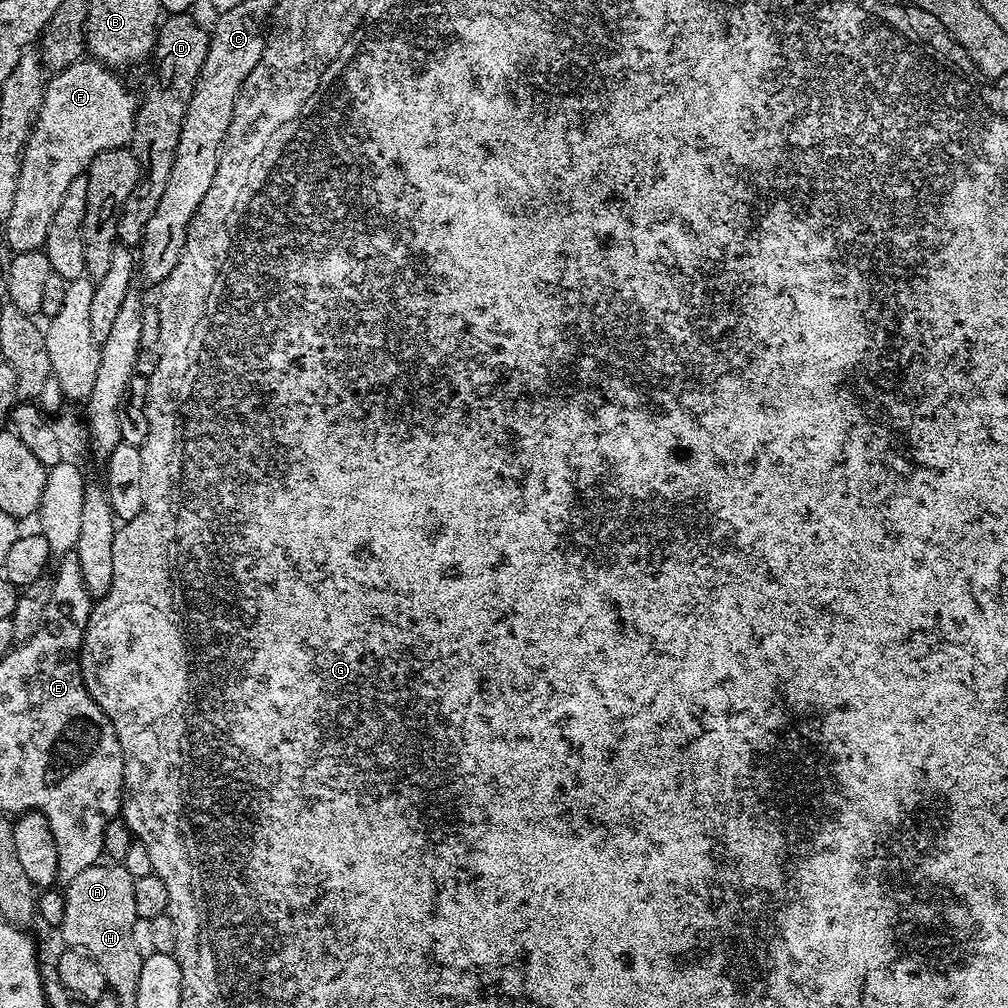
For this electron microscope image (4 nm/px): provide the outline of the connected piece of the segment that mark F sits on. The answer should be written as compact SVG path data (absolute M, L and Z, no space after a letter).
M85 58L66 66L66 70L55 73L45 83L42 106L38 110L28 145L24 148L22 174L18 174L18 192L14 194L14 206L10 210L10 218L6 218L2 226L6 242L12 247L13 253L41 251L46 242L46 230L50 230L50 222L58 211L62 198L66 198L70 182L85 175L90 162L98 154L131 145L138 96L116 76L119 75L113 69L105 68L99 60Z

